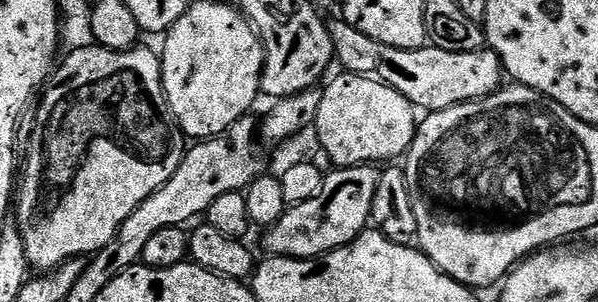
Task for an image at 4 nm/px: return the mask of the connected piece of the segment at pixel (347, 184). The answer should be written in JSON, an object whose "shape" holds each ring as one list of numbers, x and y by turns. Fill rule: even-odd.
{"shape":[[376,165,347,166,326,173,321,191,313,199,297,206,290,206,279,221,264,231,265,246,270,255,278,258,317,258,320,254,326,254,332,250,351,243,358,238,361,231,370,225,373,216,373,201,375,200,375,188,379,170]]}

